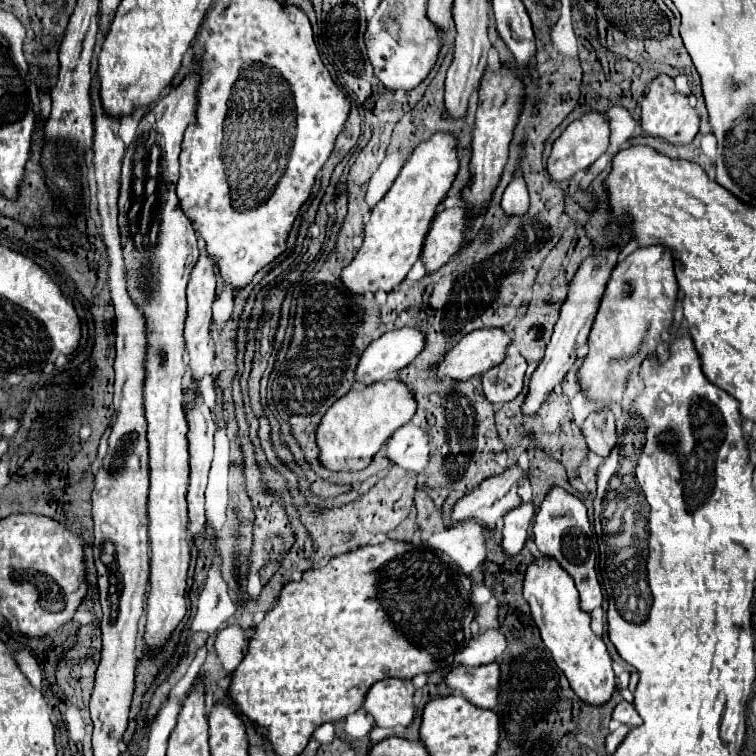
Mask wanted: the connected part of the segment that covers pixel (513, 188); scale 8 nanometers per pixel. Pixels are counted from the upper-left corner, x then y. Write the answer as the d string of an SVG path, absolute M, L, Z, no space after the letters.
M516 174L514 180L510 182L510 186L506 188L504 196L502 196L502 208L508 216L520 216L522 212L528 210L528 190L524 180Z

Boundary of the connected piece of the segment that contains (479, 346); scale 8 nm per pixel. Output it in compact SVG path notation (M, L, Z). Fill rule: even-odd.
M480 328L466 334L440 362L438 378L464 382L484 374L506 358L512 336L502 328Z

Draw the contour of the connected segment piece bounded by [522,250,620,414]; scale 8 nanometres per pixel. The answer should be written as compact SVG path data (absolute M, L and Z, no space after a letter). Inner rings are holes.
M598 250L598 252L590 254L580 264L576 276L570 282L568 296L566 296L566 300L562 304L560 318L558 318L558 322L554 326L552 340L546 346L546 356L544 356L544 360L540 362L540 366L536 368L536 372L530 378L530 392L528 392L528 398L526 398L524 408L522 408L524 414L536 414L536 410L548 398L548 394L552 390L558 390L560 388L566 372L570 370L570 366L576 360L576 348L580 348L588 340L588 334L590 334L594 316L598 312L598 302L600 302L600 298L604 294L604 288L608 284L608 278L610 278L612 268L618 264L618 254L620 254L620 250Z

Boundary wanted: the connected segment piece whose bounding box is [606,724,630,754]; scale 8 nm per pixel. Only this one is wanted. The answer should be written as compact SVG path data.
M622 724L618 730L614 730L614 732L606 738L606 752L608 752L608 754L614 754L616 748L622 744L622 740L626 738L628 732L630 732L630 726L624 726L624 724Z

